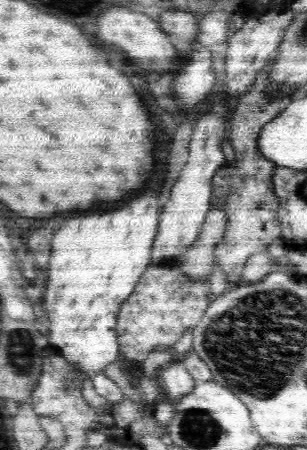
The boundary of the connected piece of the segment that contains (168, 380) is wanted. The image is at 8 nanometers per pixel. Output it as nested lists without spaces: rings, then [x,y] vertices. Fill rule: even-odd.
[[[173,361],[159,372],[160,384],[169,401],[178,402],[182,396],[194,390],[196,380],[188,373],[183,362]]]

